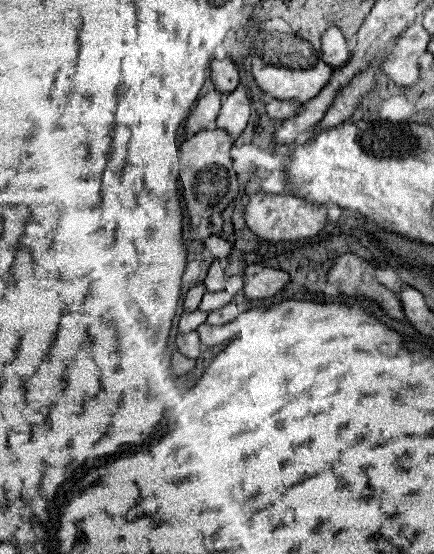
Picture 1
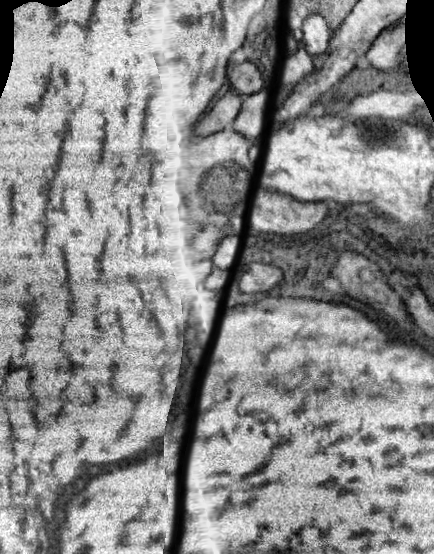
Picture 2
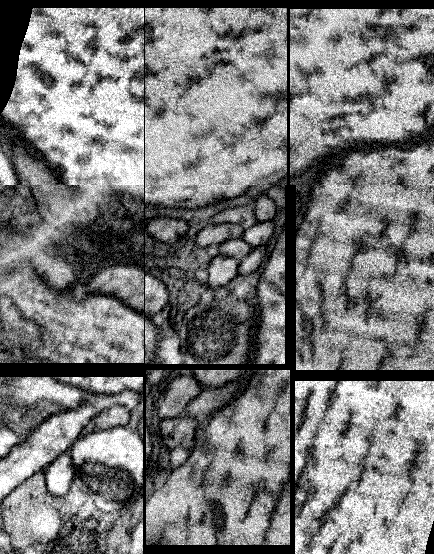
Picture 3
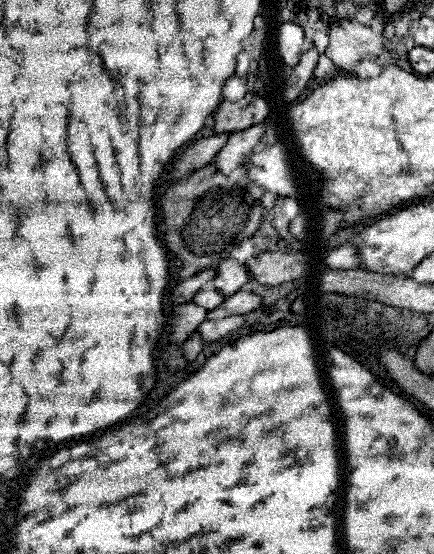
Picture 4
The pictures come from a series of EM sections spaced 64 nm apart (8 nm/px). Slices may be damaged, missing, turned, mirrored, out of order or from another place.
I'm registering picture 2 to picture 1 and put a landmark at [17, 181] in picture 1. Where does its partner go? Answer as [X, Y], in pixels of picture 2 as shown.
[27, 188]

